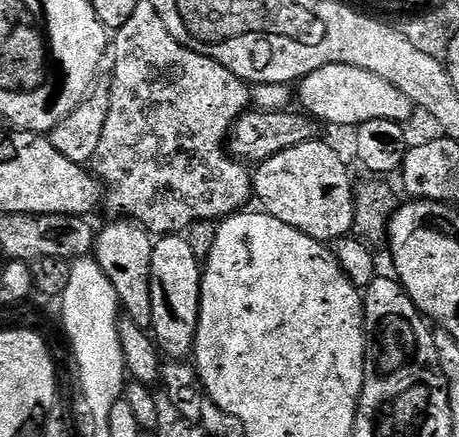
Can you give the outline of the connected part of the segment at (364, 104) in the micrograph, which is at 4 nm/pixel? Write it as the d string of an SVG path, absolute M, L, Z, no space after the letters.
M328 64L324 68L316 68L308 76L304 76L296 86L296 102L311 119L319 118L330 126L350 126L357 128L372 120L388 120L406 124L416 107L396 84L388 84L382 76L376 76L364 68L356 68L348 64Z

